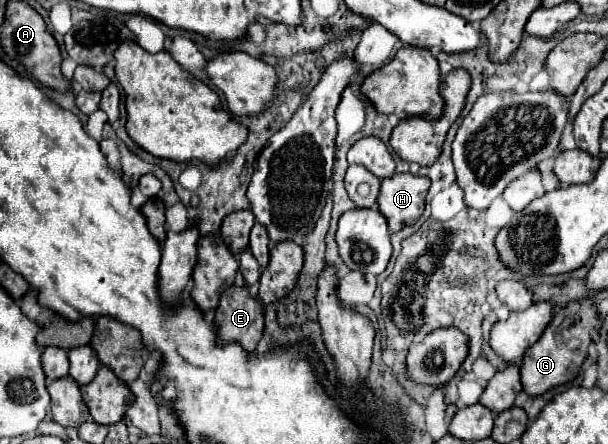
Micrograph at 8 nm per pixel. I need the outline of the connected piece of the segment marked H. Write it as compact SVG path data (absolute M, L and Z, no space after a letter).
M392 175L382 181L378 207L388 221L392 233L410 227L418 221L424 211L426 193L430 189L430 179L420 175Z

